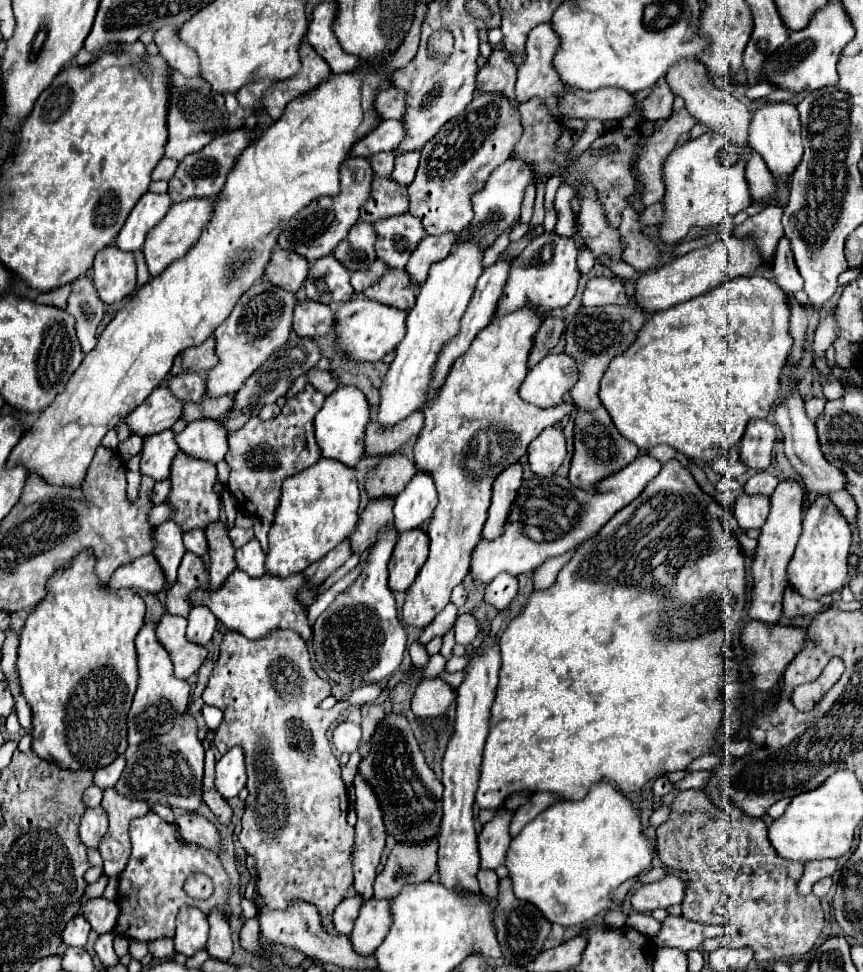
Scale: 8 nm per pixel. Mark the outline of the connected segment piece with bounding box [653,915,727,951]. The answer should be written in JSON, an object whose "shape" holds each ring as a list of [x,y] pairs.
{"shape":[[[665,917],[661,921],[661,931],[653,937],[657,947],[679,947],[681,951],[699,949],[701,941],[707,937],[723,937],[727,935],[725,927],[721,925],[699,925],[687,921],[685,917]]]}

